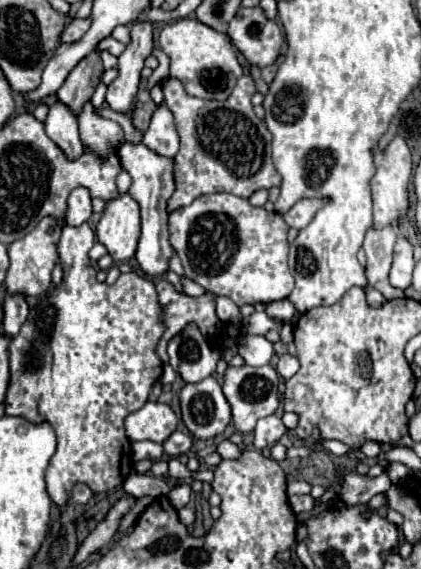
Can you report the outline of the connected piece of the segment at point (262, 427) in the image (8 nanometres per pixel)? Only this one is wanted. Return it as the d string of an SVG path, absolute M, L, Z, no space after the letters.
M268 415L268 417L264 417L264 419L260 419L256 423L256 429L254 429L254 447L258 451L262 451L264 447L272 447L274 443L278 443L278 439L284 433L286 433L286 427L280 421L280 417Z

